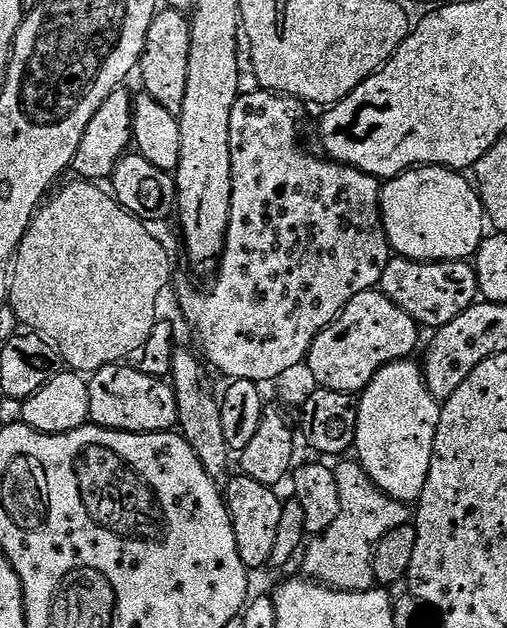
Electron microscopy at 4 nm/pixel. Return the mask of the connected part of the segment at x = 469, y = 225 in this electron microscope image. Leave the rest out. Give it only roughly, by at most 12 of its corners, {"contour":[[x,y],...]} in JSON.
{"contour":[[409,168],[380,189],[388,247],[471,261],[486,235],[467,175]]}

